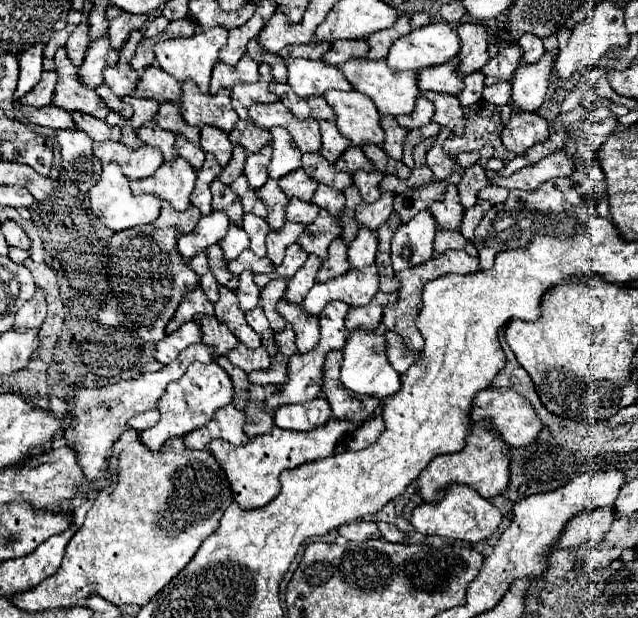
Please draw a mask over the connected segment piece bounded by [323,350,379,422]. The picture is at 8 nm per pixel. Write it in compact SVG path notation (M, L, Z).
M333 350L327 354L325 372L323 372L323 394L325 394L327 402L331 404L333 416L337 420L363 422L363 418L369 418L371 412L379 406L379 400L371 398L371 396L357 398L355 394L345 390L339 380L341 362L343 362L341 350Z

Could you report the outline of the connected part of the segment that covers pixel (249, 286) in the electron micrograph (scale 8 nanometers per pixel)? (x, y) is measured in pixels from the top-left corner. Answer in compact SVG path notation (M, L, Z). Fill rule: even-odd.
M243 272L241 276L239 276L239 288L237 288L237 294L239 294L239 304L241 304L241 310L251 310L251 308L255 308L257 304L259 304L259 288L257 288L257 284L253 282L253 272Z

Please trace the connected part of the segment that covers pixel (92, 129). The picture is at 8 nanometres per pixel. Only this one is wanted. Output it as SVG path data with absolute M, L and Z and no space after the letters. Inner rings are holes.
M73 112L71 116L73 116L77 128L87 132L93 138L93 142L105 142L105 140L119 140L121 138L121 128L111 126L105 120L99 120L99 118L93 118L89 114L81 114L81 112Z

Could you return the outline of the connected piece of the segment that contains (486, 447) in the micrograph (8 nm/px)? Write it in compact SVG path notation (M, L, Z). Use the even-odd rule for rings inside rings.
M487 420L475 422L471 426L467 446L461 452L437 456L429 462L429 466L419 474L417 486L419 494L425 502L431 502L435 498L435 492L449 488L453 484L467 484L475 488L483 498L493 498L501 494L509 484L509 444L503 442L503 438L493 430L493 426Z

